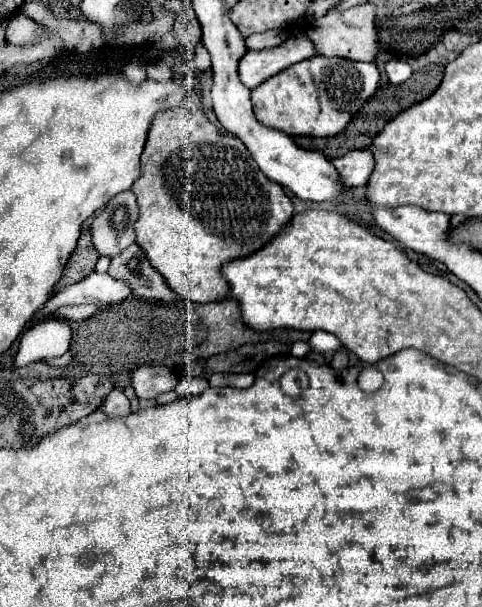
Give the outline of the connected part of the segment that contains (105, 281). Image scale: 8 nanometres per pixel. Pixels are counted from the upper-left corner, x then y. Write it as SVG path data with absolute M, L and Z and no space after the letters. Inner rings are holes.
M91 273L75 285L69 285L57 293L43 305L43 315L53 315L57 309L67 305L83 305L93 303L99 309L109 307L113 303L121 303L131 295L127 283L111 279L107 273Z

